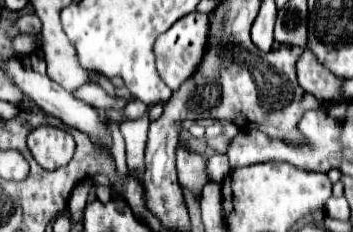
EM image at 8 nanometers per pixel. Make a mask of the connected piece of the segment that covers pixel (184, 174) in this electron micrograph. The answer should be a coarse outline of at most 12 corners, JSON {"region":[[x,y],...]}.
{"region":[[178,145],[178,179],[194,193],[206,183],[206,157]]}

